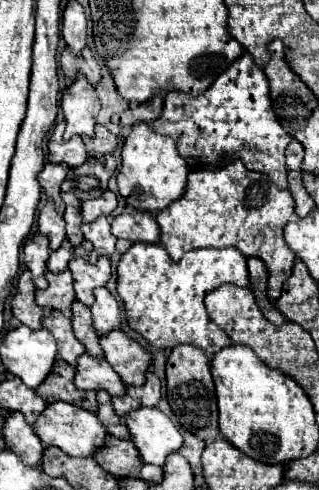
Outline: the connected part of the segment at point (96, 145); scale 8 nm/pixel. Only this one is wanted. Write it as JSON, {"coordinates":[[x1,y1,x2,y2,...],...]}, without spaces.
{"coordinates":[[96,126,94,138,84,138,90,154,108,154,116,148,116,136,112,136,104,126]]}

